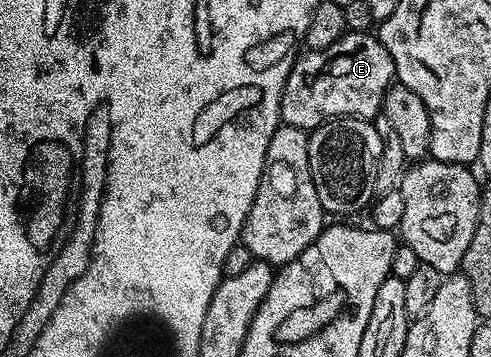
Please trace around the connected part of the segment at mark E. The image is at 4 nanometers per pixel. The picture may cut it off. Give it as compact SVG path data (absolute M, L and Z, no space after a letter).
M365 30L349 31L327 50L306 50L295 57L280 100L281 121L285 125L309 132L316 129L321 122L328 122L332 118L373 120L381 115L384 96L395 82L394 61L388 48L384 48L384 44L378 39L377 33Z

